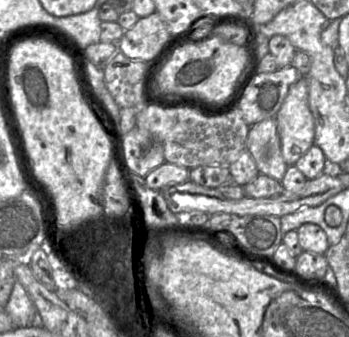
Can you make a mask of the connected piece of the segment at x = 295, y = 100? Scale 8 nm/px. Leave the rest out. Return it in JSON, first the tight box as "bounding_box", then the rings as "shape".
{"bounding_box":[275,76,315,166],"shape":[[[305,76],[290,86],[275,116],[280,136],[282,156],[287,166],[294,165],[314,145],[315,123],[308,105],[308,83]]]}

